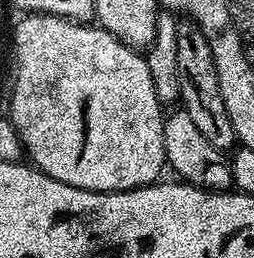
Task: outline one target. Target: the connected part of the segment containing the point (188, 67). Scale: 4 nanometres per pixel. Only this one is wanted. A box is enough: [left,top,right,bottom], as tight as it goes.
[177,18,238,152]

